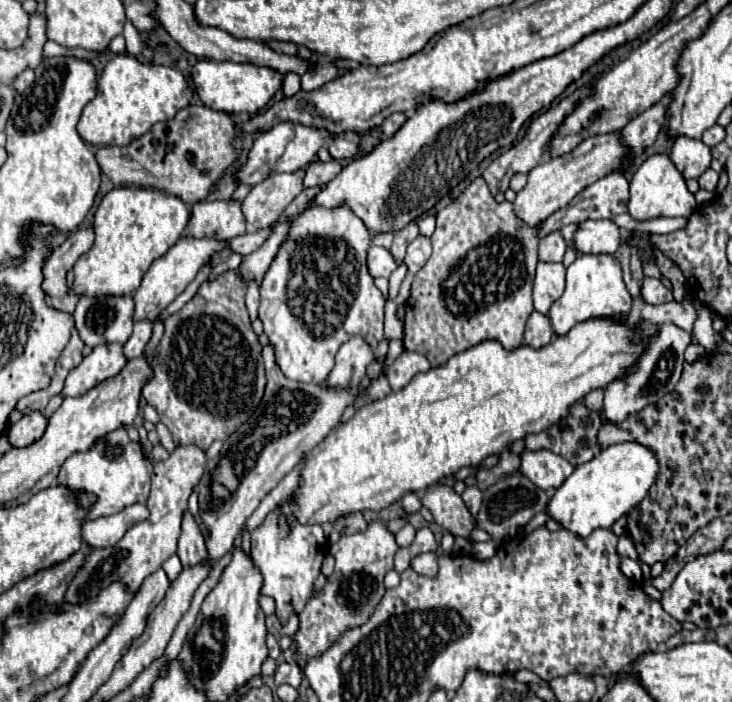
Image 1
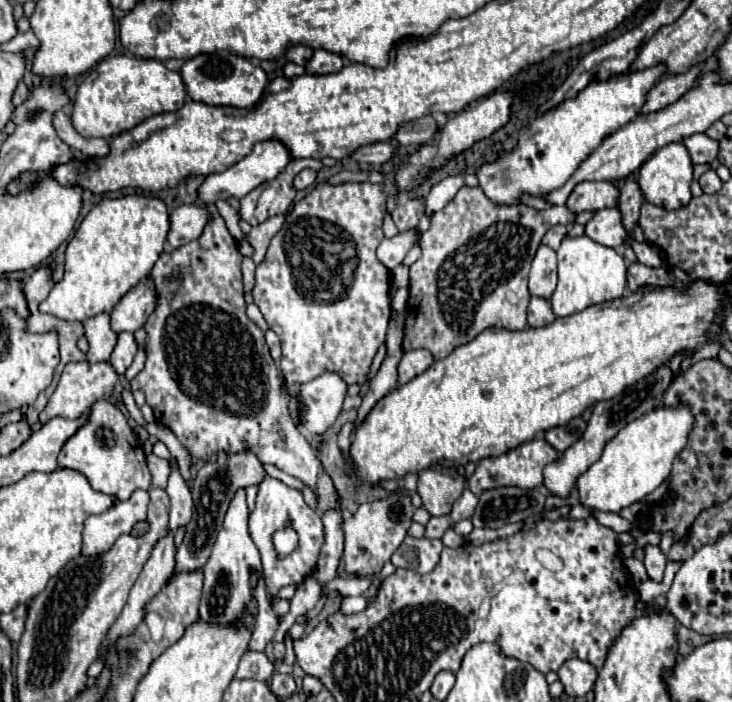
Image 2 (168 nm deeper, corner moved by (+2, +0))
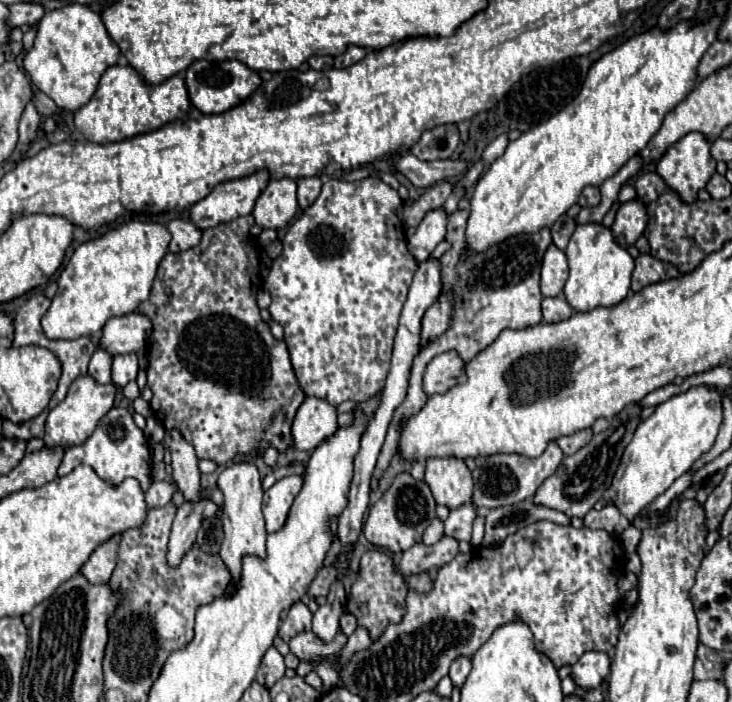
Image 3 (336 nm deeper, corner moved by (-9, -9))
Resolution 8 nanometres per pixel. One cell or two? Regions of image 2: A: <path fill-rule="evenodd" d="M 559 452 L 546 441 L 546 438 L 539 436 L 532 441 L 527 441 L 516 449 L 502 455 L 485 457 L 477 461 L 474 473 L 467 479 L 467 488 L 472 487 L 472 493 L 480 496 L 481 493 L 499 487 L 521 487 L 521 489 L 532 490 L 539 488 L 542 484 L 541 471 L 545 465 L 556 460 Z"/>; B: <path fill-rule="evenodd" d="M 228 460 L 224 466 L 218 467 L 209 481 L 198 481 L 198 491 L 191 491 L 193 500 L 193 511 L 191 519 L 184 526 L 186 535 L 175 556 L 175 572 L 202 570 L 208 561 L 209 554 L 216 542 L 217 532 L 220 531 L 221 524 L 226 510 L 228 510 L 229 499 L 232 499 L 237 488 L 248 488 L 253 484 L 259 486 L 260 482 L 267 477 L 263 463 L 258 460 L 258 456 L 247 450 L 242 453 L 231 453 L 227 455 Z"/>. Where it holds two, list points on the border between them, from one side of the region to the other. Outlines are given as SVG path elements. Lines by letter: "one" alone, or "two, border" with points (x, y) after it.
A: one
B: one

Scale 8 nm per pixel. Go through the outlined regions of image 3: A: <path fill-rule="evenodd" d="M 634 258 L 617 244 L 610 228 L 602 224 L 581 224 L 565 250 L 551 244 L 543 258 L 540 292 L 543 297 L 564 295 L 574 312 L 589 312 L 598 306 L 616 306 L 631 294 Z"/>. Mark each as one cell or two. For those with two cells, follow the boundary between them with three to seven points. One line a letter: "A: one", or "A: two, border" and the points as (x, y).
A: two, border (564, 250), (568, 274), (562, 294)

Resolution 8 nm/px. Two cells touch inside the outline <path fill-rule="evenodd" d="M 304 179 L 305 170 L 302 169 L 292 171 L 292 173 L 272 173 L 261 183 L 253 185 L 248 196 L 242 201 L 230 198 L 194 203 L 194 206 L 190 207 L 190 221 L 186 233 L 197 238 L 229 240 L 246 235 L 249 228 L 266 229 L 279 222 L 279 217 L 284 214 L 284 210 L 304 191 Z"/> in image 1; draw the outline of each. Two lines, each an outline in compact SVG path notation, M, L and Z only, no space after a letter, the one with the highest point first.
M305 170L272 173L242 200L242 214L250 229L266 229L279 222L284 210L304 191Z
M204 200L190 208L190 221L186 228L189 236L229 240L246 235L249 230L240 200Z

